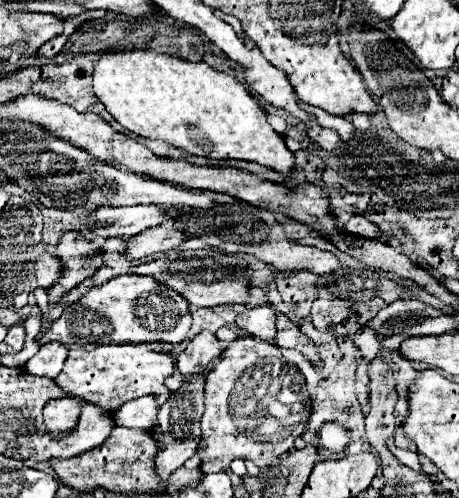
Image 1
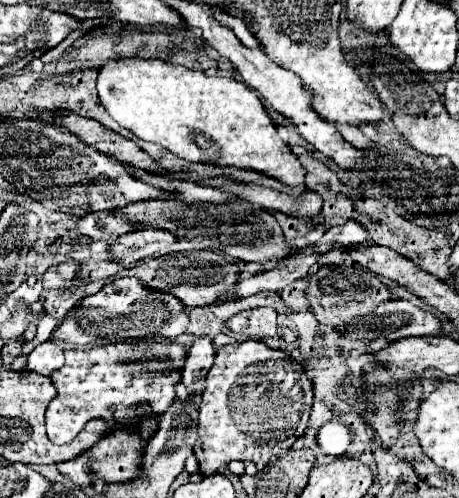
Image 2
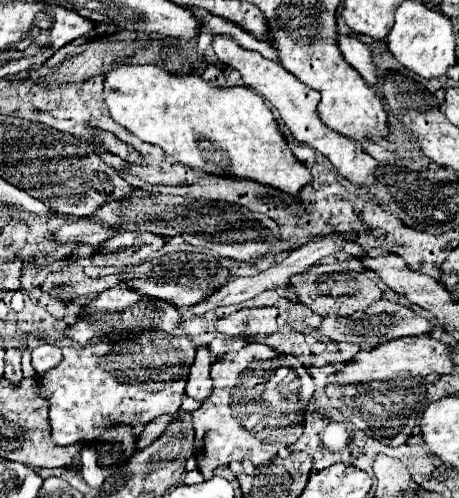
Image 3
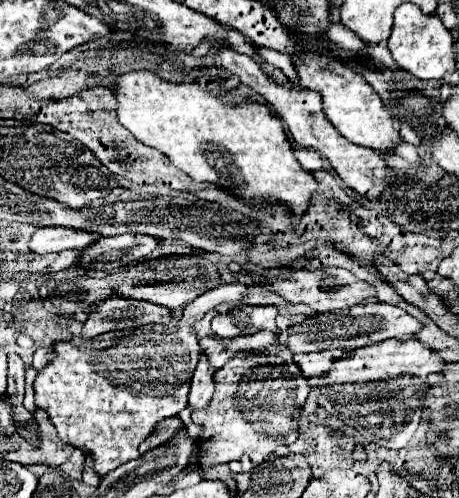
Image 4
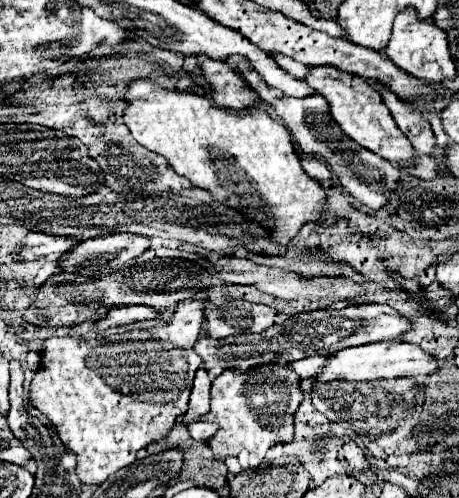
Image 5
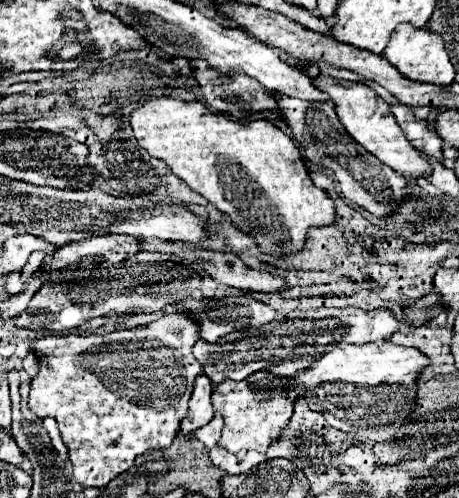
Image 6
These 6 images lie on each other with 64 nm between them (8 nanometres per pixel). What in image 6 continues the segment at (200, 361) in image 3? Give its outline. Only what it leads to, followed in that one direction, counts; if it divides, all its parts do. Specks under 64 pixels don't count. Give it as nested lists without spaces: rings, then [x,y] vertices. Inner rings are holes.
[[[202,374],[196,378],[196,386],[190,398],[190,412],[182,424],[184,436],[194,436],[198,428],[202,428],[214,418],[214,406],[210,402],[210,396],[212,396],[212,382],[208,376]]]

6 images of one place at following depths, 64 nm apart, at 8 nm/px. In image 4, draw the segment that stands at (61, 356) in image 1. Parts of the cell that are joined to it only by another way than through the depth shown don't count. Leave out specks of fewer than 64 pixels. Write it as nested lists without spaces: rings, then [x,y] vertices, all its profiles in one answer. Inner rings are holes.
[[[38,348],[34,352],[34,360],[32,360],[34,370],[44,368],[44,364],[48,364],[48,360],[52,360],[52,348]]]

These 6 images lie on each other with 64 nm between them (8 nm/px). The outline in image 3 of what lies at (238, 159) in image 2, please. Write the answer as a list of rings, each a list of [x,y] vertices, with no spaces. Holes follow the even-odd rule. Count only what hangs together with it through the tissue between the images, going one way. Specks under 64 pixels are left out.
[[[146,64],[146,66],[120,66],[108,72],[104,78],[104,98],[112,118],[120,126],[130,130],[142,142],[160,146],[176,162],[194,168],[198,176],[212,174],[212,176],[252,180],[262,186],[286,192],[294,198],[298,198],[300,190],[312,182],[310,170],[302,162],[298,162],[298,158],[290,152],[288,142],[284,140],[284,134],[280,132],[272,110],[266,106],[264,98],[250,88],[234,86],[222,90],[196,74],[180,78],[164,72],[158,66]]]

